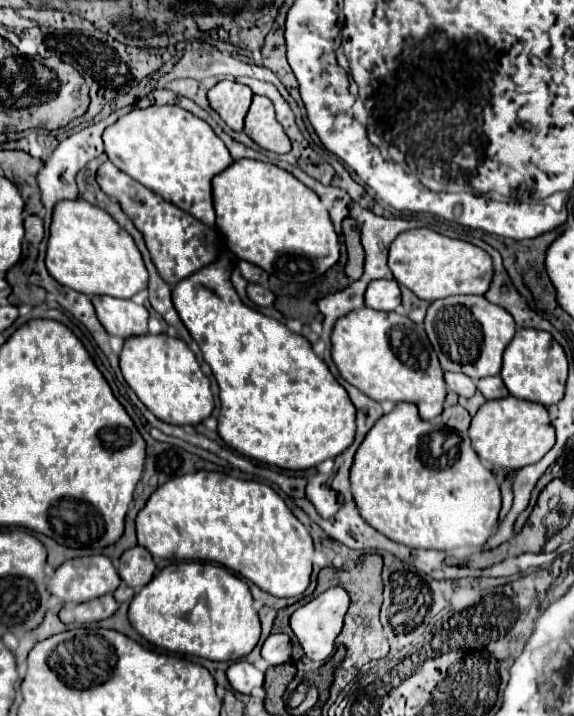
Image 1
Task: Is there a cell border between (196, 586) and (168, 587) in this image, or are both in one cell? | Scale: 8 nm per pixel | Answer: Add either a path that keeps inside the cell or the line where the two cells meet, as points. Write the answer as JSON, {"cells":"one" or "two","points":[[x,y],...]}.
{"cells":"one","points":[[184,589]]}

